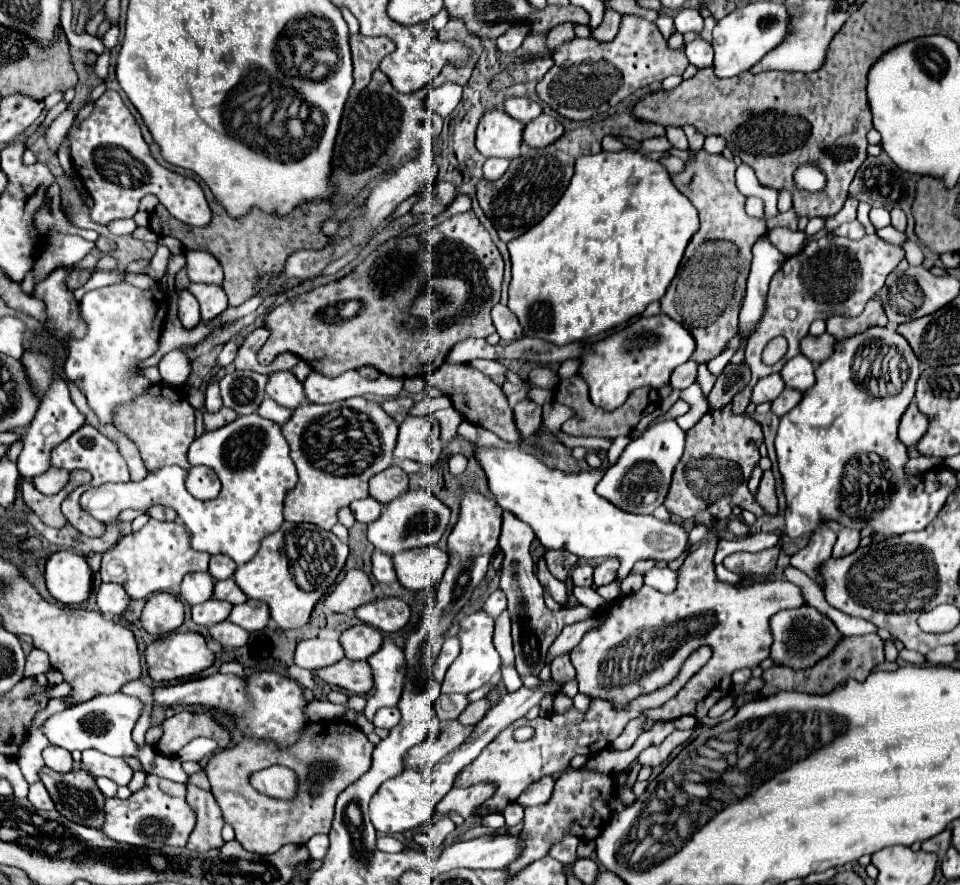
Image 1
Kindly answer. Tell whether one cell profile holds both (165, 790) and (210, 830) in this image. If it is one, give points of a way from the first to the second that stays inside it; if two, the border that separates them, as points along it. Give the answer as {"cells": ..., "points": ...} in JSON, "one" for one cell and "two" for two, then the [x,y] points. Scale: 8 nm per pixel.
{"cells":"two","points":[[185,847],[196,821],[195,812],[188,806],[185,799],[186,785]]}

